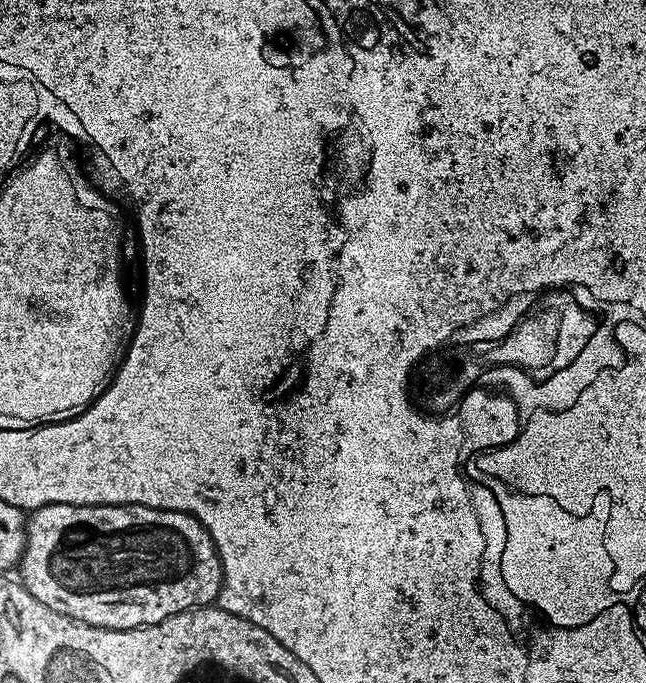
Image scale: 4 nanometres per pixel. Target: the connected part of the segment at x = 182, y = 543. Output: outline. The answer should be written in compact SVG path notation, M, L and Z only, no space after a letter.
M51 504L35 509L27 517L27 522L28 537L24 547L24 556L18 565L18 576L25 590L34 594L34 598L38 598L42 606L50 606L50 610L58 610L58 614L66 614L78 622L86 622L92 628L109 628L110 630L145 628L191 608L207 608L215 605L220 599L220 590L224 586L224 570L220 565L220 554L208 529L202 527L193 516L189 516L186 512L171 512L141 504L99 504L98 506Z

